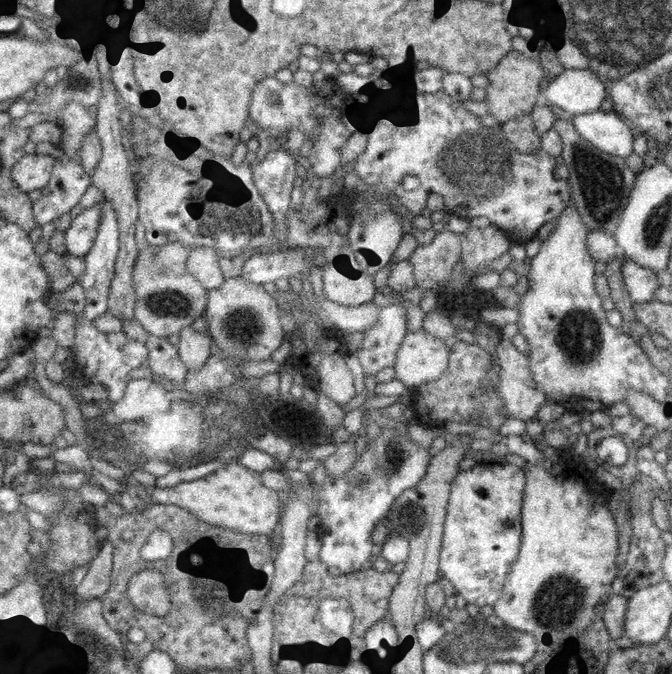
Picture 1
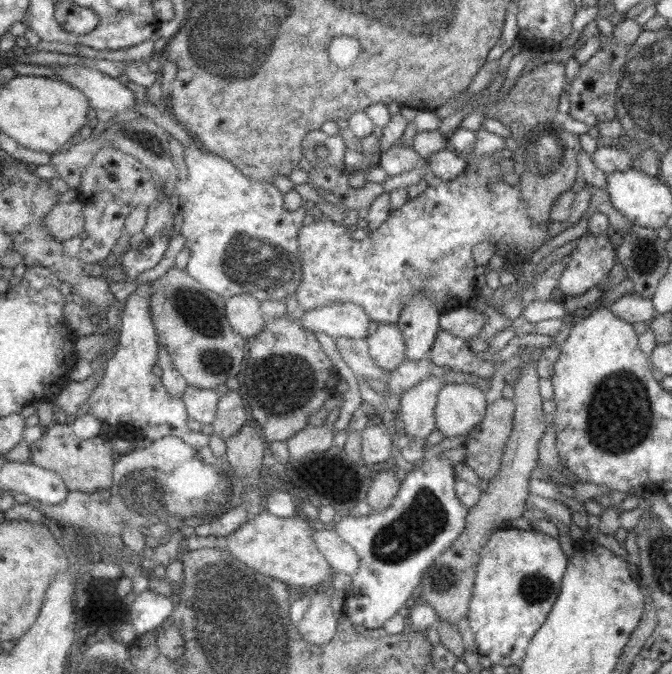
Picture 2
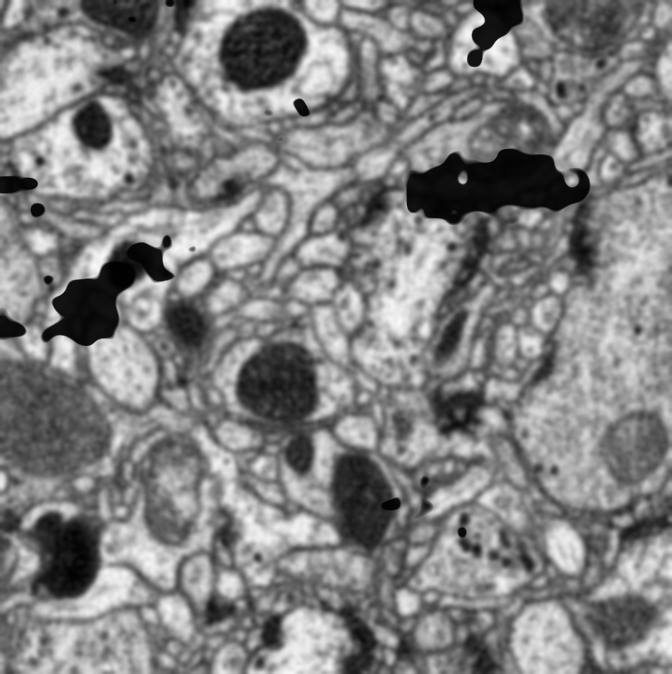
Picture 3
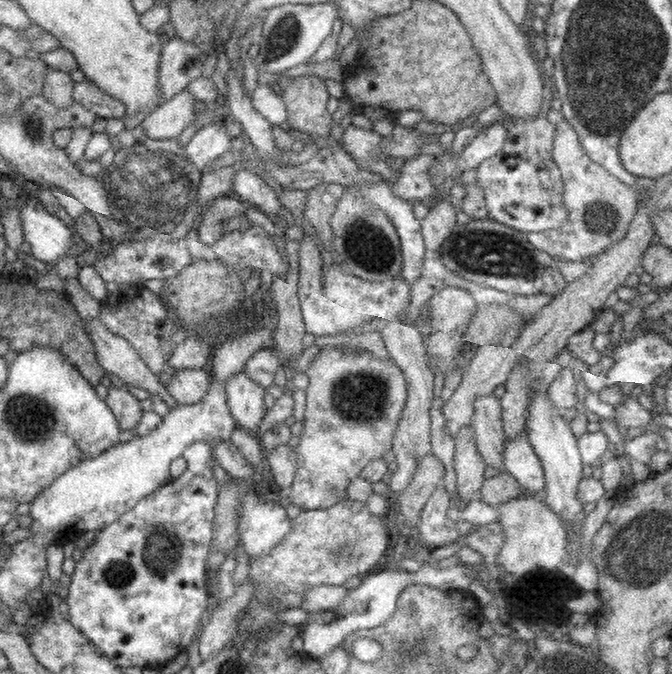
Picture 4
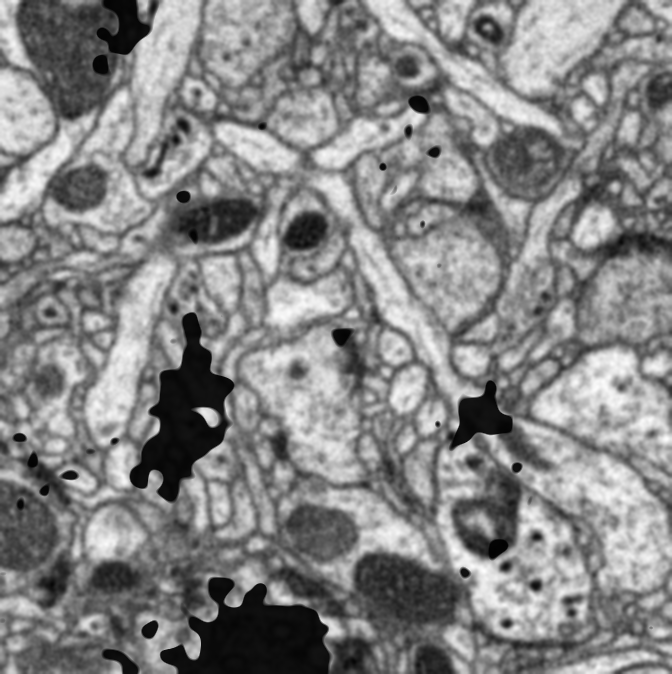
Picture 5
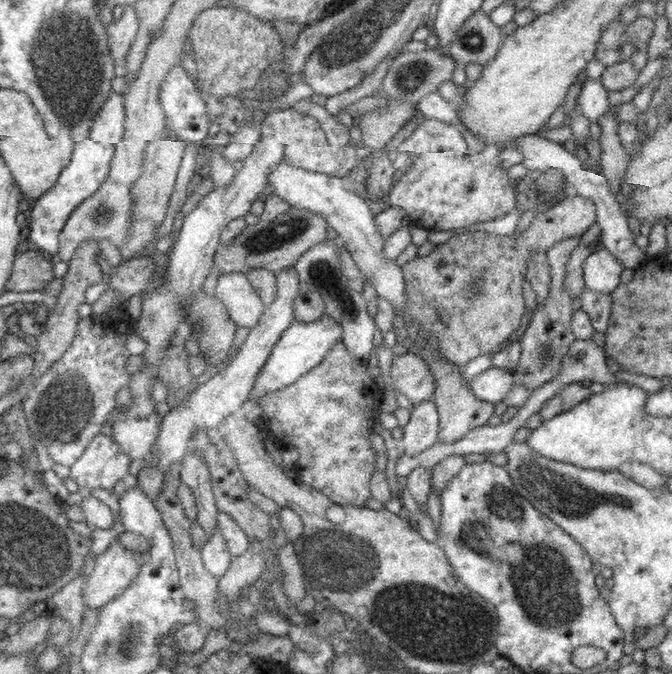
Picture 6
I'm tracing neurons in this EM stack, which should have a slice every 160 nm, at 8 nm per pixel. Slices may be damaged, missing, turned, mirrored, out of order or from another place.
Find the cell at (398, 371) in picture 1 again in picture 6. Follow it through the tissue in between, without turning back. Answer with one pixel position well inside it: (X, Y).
(491, 386)

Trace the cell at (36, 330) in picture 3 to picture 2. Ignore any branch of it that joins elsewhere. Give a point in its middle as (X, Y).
(318, 625)

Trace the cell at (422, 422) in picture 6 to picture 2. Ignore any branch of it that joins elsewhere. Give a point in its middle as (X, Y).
(419, 319)

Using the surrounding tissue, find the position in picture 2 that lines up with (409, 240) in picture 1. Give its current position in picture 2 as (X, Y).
(446, 299)

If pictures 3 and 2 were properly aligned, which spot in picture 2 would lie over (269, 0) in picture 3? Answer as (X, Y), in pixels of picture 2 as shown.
(671, 412)

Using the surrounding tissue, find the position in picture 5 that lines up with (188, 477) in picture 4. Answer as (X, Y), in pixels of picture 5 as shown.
(467, 454)

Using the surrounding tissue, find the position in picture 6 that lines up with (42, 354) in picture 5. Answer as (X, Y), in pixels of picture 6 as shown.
(59, 381)

